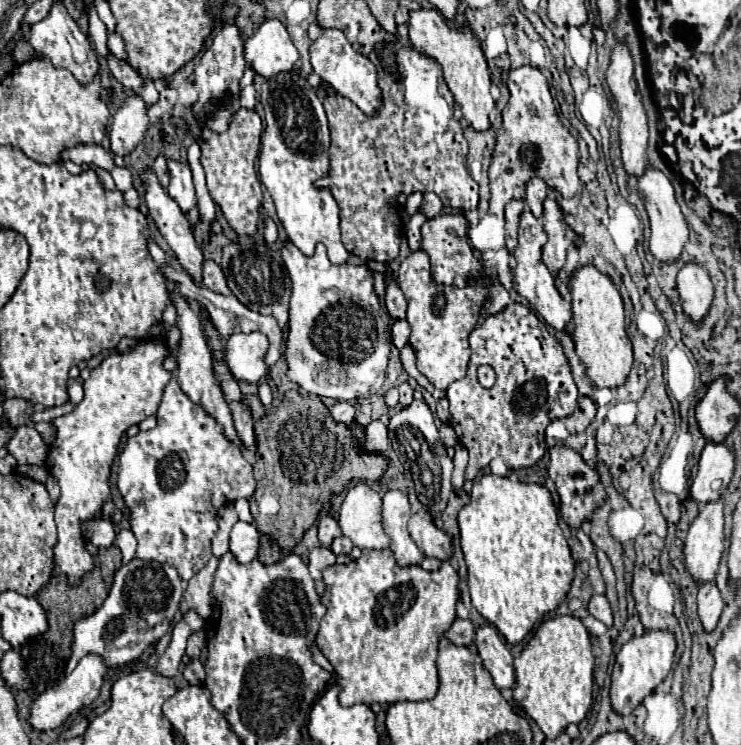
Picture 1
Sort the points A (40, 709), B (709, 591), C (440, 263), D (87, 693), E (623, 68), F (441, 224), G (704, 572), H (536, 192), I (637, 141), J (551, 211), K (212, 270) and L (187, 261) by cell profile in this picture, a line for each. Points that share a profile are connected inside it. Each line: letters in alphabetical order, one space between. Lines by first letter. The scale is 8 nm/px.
A D
B
C F
E I
G
H
J
K
L

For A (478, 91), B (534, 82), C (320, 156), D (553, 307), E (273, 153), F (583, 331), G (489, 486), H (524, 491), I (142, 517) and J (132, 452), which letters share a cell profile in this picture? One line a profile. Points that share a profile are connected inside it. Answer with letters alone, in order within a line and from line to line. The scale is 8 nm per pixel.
A
B
C E
D
F
G H
I J

